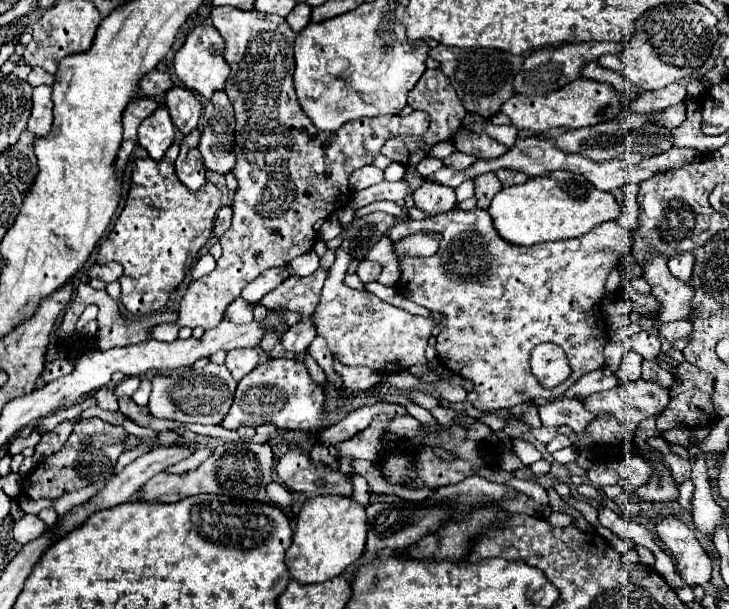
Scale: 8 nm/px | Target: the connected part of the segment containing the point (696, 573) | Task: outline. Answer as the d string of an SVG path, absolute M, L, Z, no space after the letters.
M668 515L656 523L656 531L660 541L676 559L678 573L690 587L710 581L712 561L702 549L694 531L682 519L678 519L676 515Z

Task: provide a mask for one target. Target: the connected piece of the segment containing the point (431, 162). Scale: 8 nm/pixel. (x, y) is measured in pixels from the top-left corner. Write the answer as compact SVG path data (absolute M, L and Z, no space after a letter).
M422 159L418 165L416 165L416 171L426 179L430 177L434 171L438 171L444 163L440 159Z

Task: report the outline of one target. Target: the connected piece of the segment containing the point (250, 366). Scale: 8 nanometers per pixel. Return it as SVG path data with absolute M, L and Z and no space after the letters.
M254 348L234 349L234 351L228 351L228 357L226 357L226 367L232 371L232 377L236 381L240 381L244 375L250 373L258 364L259 355Z

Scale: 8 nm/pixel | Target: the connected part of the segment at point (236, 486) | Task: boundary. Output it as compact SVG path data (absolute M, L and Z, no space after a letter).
M232 443L228 449L216 447L210 453L210 457L192 471L186 471L182 475L168 475L168 473L156 475L142 487L142 499L152 503L166 493L178 493L180 497L212 493L212 495L230 495L238 499L266 503L268 501L266 485L272 483L272 475L274 475L274 453L268 443Z

